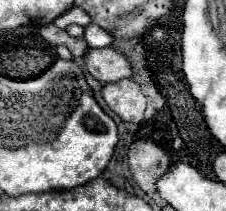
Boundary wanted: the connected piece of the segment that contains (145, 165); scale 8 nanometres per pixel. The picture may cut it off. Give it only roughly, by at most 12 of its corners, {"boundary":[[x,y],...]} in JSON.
{"boundary":[[151,140],[129,148],[129,170],[147,194],[171,166]]}

